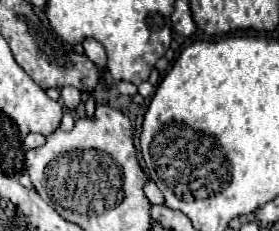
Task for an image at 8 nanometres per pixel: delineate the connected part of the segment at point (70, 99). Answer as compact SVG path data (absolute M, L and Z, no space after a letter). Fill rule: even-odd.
M67 85L67 87L61 89L61 99L63 99L63 103L69 109L75 109L81 103L81 91L75 89L75 87L71 87L71 85Z

